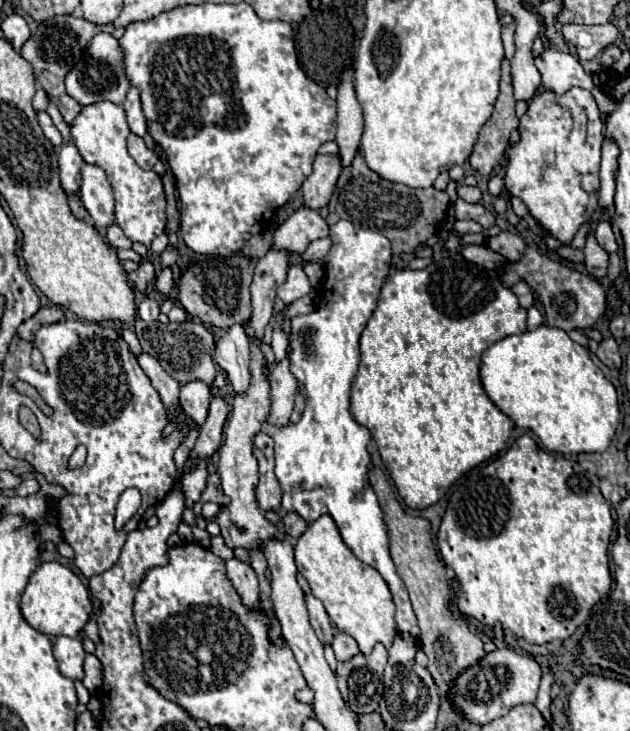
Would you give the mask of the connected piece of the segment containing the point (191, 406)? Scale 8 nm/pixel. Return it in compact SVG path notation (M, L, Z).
M198 379L180 385L180 405L198 425L206 421L210 399L212 399L210 387Z

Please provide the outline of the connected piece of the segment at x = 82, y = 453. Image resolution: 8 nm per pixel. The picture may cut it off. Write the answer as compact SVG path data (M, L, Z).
M80 445L75 450L74 454L70 457L68 466L71 469L82 467L86 461L87 450L84 445Z

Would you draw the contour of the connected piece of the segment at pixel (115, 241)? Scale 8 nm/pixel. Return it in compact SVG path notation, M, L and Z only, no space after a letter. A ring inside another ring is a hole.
M112 223L112 225L106 229L106 239L108 239L110 245L122 247L122 249L130 249L130 245L132 245L132 241L128 241L128 237L124 237L122 229L120 229L116 223Z

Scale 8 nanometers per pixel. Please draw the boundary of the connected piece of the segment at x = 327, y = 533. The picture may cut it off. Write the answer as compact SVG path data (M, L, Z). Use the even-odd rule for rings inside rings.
M322 515L312 525L308 525L294 547L294 555L298 571L306 577L312 595L324 603L330 621L340 631L356 639L362 655L368 655L378 641L384 647L392 645L396 635L396 607L392 593L382 575L372 567L364 567L362 561L346 547L330 515Z

